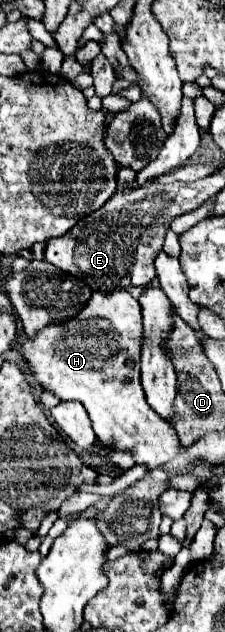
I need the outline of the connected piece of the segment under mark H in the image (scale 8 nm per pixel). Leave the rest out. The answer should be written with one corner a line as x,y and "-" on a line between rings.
126,290
116,292
92,292
86,306
72,318
60,324
48,324
40,332
36,332
34,338
24,336
16,340
18,352
22,354
24,362
28,364
28,370
36,376
36,382
58,396
60,400
78,400
84,404
92,428
100,442
116,444
118,450
132,450
132,456
138,464
146,464
148,470
160,468
160,464
166,464
172,460
172,456
180,454
184,450
180,446
176,430
152,408
148,408
148,402
144,400
144,392
140,386
140,346
142,346
142,316
140,316
140,304
136,298
132,298

